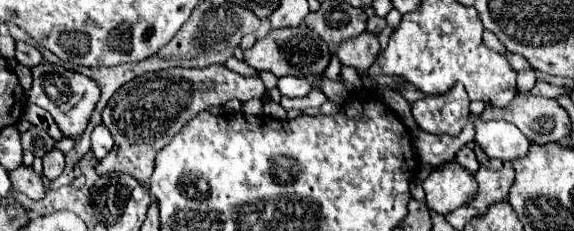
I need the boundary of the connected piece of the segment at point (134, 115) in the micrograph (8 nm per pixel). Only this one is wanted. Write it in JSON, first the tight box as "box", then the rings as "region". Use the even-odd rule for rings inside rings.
{"box":[95,65,265,181],"region":[[[209,65],[203,69],[165,69],[145,73],[125,83],[103,109],[103,123],[113,133],[115,147],[95,165],[97,175],[125,173],[137,181],[147,181],[153,173],[155,155],[179,133],[179,129],[197,113],[209,107],[221,107],[231,99],[249,101],[261,97],[265,85],[259,77],[243,77],[229,71],[225,65]]]}

